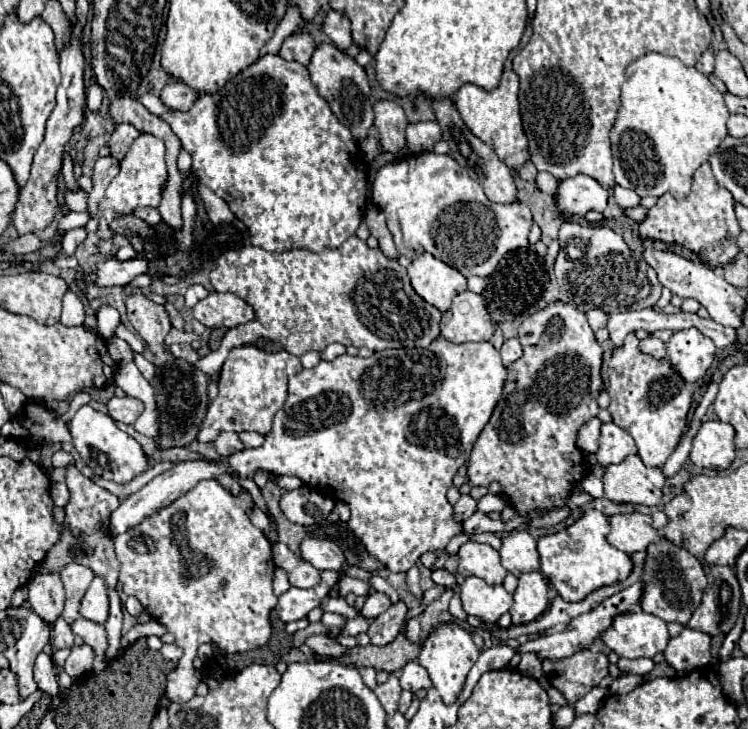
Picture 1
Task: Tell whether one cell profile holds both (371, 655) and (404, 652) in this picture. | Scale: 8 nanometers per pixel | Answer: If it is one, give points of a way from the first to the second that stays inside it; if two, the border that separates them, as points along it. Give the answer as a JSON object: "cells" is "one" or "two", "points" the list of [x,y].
{"cells":"one","points":[[388,656]]}

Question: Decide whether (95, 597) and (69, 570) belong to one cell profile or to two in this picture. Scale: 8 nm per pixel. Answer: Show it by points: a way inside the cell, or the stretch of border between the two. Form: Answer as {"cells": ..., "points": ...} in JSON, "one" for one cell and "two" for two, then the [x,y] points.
{"cells":"two","points":[[80,616],[81,601],[91,581],[96,576]]}

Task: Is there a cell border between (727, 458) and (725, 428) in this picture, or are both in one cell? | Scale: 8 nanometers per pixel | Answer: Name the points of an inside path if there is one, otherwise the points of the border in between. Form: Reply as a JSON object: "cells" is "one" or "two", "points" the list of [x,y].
{"cells":"one","points":[[726,443]]}

